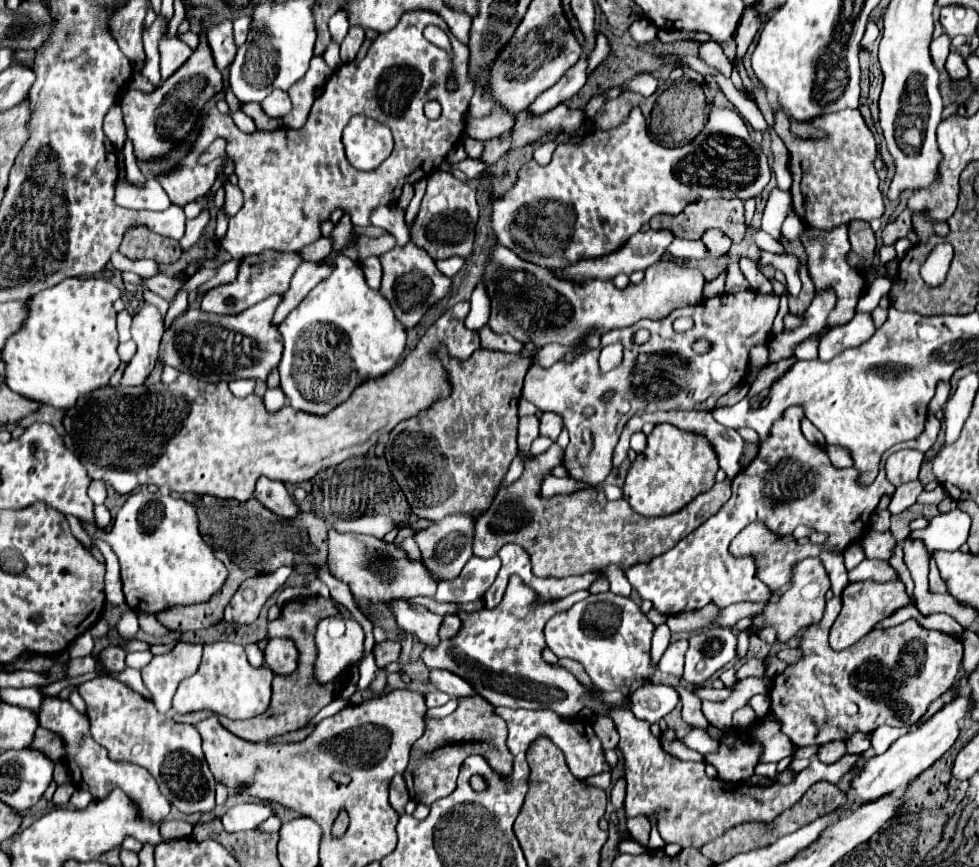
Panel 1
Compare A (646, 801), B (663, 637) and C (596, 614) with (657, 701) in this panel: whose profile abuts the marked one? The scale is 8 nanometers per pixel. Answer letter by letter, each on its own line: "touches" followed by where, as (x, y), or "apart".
A: touches (638, 717)
B: apart
C: touches (636, 688)

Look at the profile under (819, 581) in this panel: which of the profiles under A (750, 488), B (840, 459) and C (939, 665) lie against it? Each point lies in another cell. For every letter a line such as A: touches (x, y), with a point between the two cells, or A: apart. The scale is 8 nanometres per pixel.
A: touches (825, 571)
B: apart
C: touches (817, 621)

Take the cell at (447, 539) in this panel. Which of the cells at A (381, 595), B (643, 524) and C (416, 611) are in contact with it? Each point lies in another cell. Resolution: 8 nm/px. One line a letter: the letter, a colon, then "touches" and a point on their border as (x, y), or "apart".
A: touches (429, 571)
B: touches (473, 537)
C: apart

